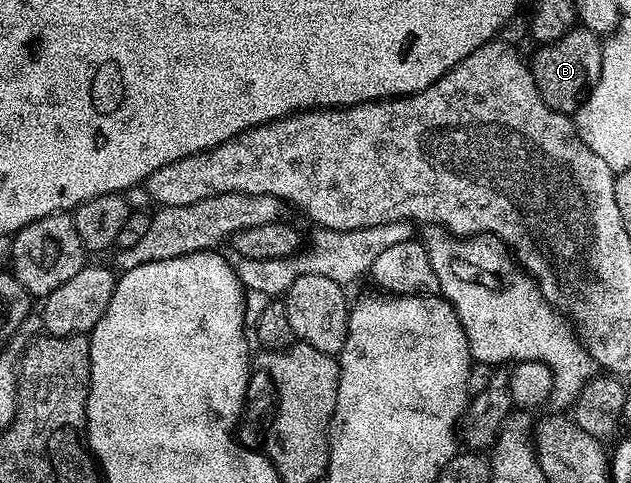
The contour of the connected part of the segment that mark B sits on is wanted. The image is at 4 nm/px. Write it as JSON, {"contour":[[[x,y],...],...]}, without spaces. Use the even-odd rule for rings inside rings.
{"contour":[[[576,27],[553,44],[536,50],[535,58],[530,58],[529,68],[541,99],[545,99],[550,109],[556,109],[558,113],[574,114],[576,109],[583,106],[583,100],[593,91],[601,75],[603,47],[600,34]]]}

